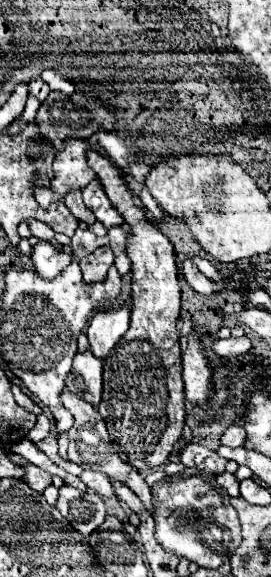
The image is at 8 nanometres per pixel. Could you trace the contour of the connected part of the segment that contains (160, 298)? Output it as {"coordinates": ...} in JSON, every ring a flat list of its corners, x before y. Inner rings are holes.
{"coordinates":[[88,152,88,164,132,230,128,240,128,258,132,260,132,322,124,338,104,360,104,392,98,412,106,422,118,456,138,470,148,470,168,460,186,422,182,350,176,328,180,316,176,254,170,240,134,204,134,194,114,162,96,152]]}

